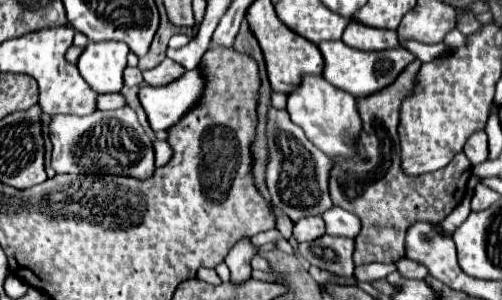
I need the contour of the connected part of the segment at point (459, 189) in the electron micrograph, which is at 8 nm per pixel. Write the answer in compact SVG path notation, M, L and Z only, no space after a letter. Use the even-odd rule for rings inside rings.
M415 59L409 69L405 69L405 73L401 73L393 85L389 85L389 89L383 89L365 101L357 101L363 119L363 133L359 141L361 157L357 157L357 161L333 159L335 167L333 175L329 177L331 199L335 205L355 213L361 219L361 231L355 237L355 265L373 261L395 263L399 257L403 257L403 239L409 225L415 221L439 223L443 217L447 217L461 203L471 177L471 161L465 153L459 153L449 165L433 173L411 177L401 169L401 143L397 125L401 103L413 93L419 69L421 61Z

